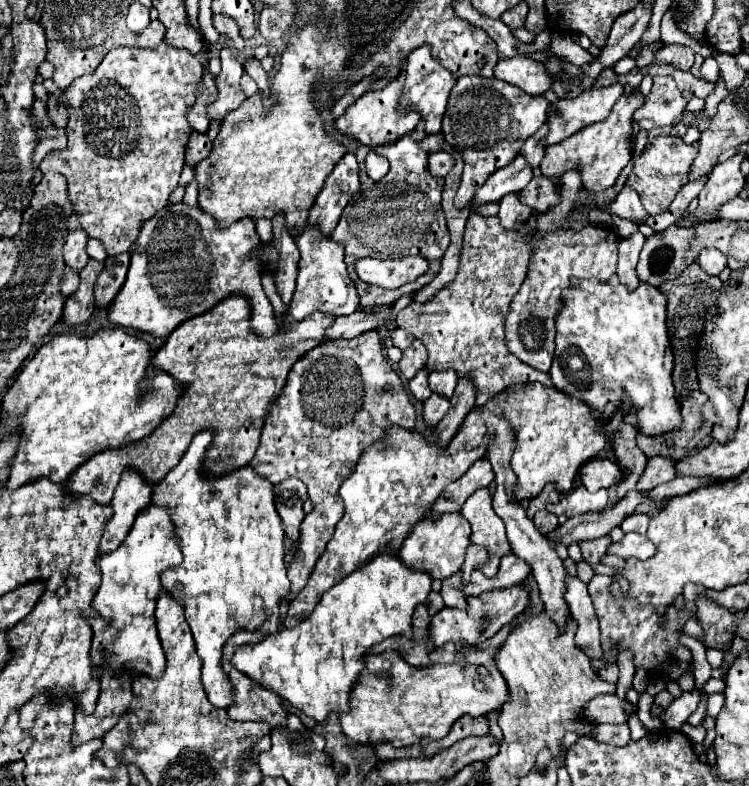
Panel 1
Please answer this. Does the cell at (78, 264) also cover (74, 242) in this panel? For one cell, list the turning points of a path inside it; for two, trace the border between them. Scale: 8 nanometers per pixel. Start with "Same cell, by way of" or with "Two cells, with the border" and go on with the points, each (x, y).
Same cell, by way of (75, 265)

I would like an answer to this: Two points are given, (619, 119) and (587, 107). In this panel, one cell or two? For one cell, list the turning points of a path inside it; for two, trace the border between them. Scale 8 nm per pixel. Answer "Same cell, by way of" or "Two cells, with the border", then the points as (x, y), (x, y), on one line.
Two cells, with the border (546, 146), (560, 143), (583, 129), (583, 127), (605, 120), (610, 115), (611, 109), (616, 105), (616, 102), (624, 96)

